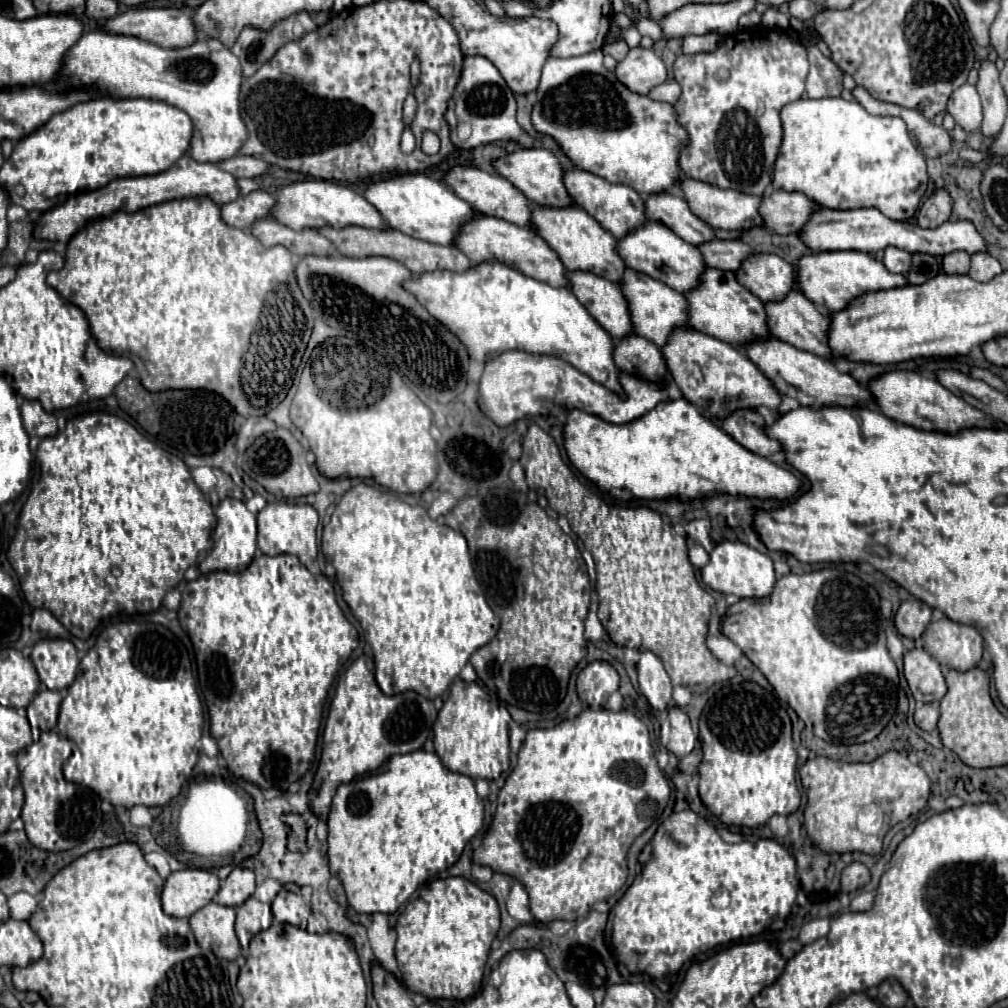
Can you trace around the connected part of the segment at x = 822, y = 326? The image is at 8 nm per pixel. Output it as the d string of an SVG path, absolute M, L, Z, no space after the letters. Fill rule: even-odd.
M793 289L789 291L781 301L767 301L765 305L765 315L767 315L767 327L771 337L785 341L797 349L815 353L819 357L829 359L829 347L827 347L827 327L829 327L829 317L823 315L809 299L803 297L801 291Z

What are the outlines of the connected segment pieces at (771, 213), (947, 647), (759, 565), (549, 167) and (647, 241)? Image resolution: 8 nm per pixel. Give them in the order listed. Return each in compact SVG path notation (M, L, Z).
M779 189L771 191L771 195L763 195L759 215L763 219L765 229L779 235L791 235L799 233L809 215L817 209L819 207L803 193L789 193Z
M943 617L929 623L925 631L925 649L941 665L957 671L969 671L981 661L983 637L975 627Z
M723 541L711 551L709 563L701 569L701 579L713 591L725 595L733 593L737 597L767 597L775 585L775 571L769 555L763 555L741 541Z
M521 147L505 157L499 157L493 161L495 171L505 177L507 181L511 181L521 193L525 193L525 197L529 197L531 203L535 205L545 205L545 207L565 207L571 203L571 197L567 195L561 175L563 175L563 167L559 165L557 157L547 151L547 149L535 149L535 147Z
M657 221L639 225L637 229L633 229L633 233L627 233L623 239L619 239L617 253L625 261L627 267L637 269L653 279L659 279L661 283L677 289L679 293L693 289L697 285L701 271L705 269L701 253L691 243L685 243L671 229L667 229L665 225L661 225Z

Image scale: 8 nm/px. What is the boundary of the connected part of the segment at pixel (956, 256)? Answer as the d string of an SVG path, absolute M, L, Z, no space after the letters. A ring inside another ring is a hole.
M953 251L943 257L943 271L947 275L965 275L969 271L971 255L967 251Z

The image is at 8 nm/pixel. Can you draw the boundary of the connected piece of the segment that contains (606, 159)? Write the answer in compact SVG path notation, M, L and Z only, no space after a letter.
M601 51L569 59L549 57L535 93L537 101L531 111L533 127L553 137L579 169L611 183L629 185L641 197L661 193L681 181L683 173L677 155L679 147L687 143L687 133L677 123L675 109L669 103L637 95L625 85L619 87L617 77L603 67Z

